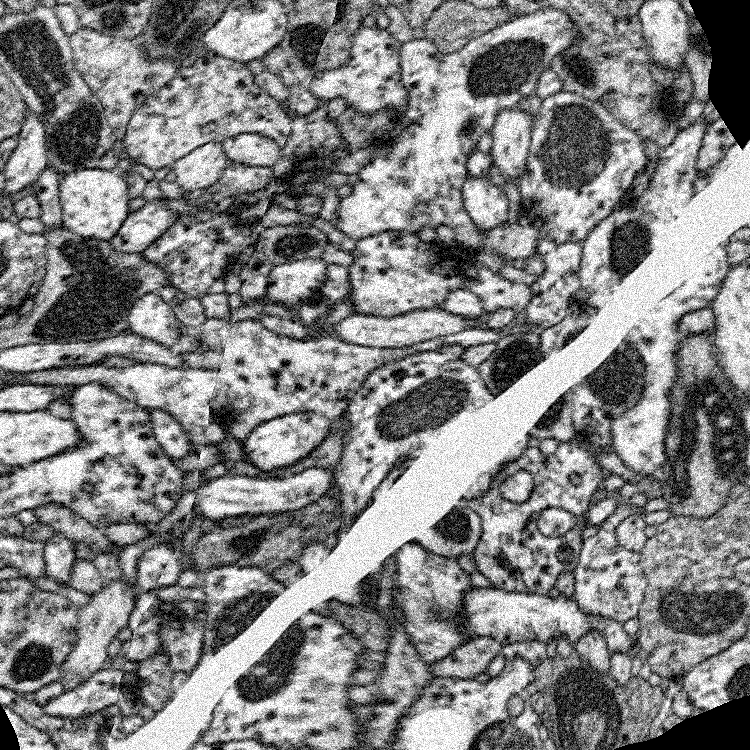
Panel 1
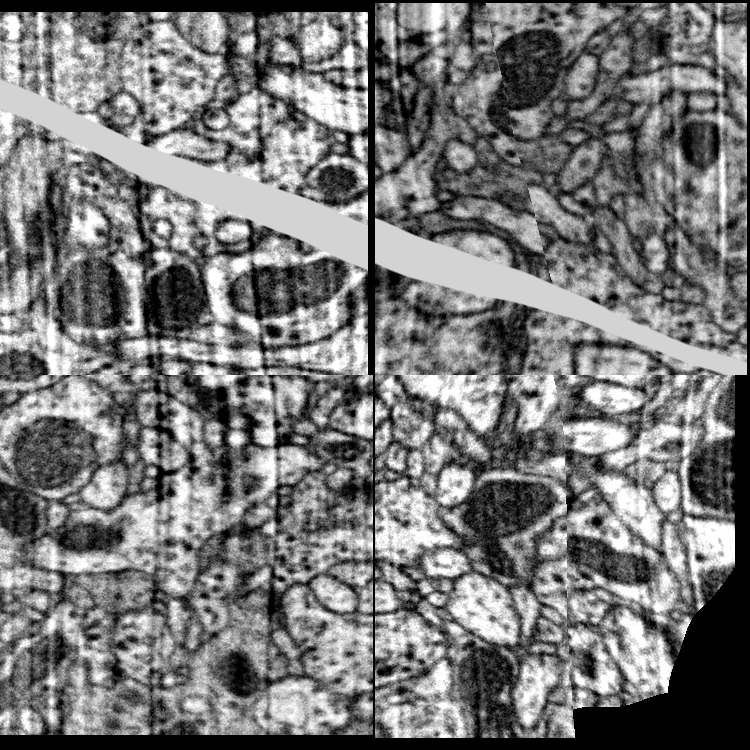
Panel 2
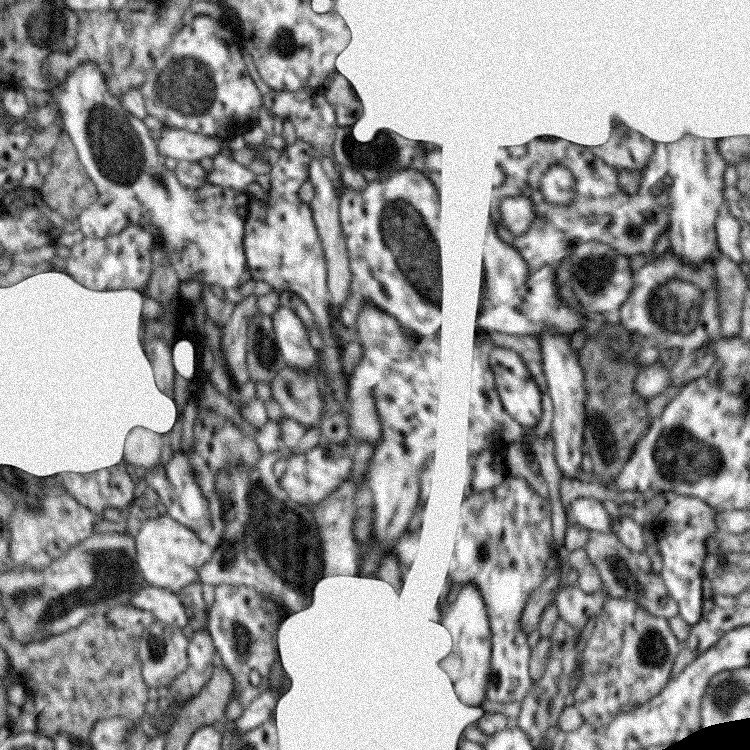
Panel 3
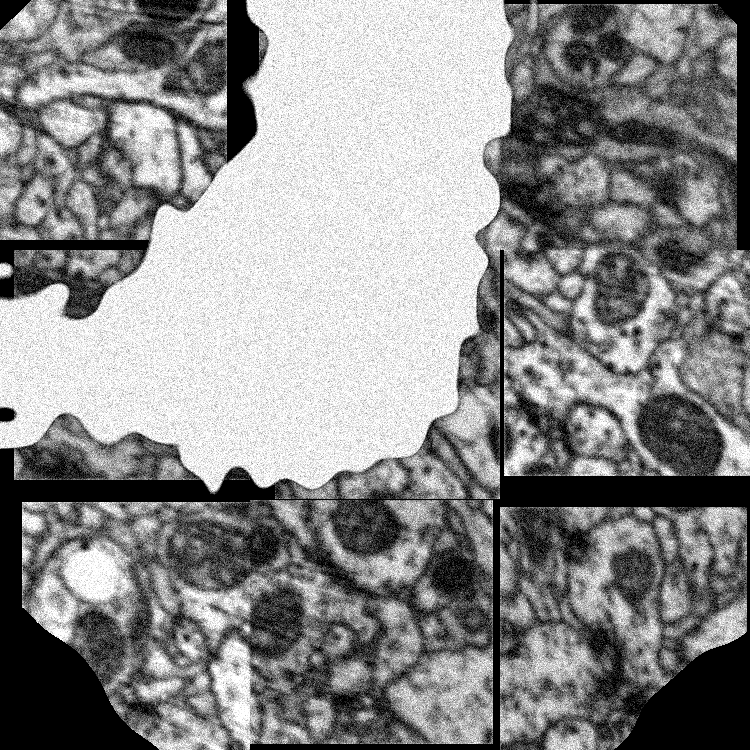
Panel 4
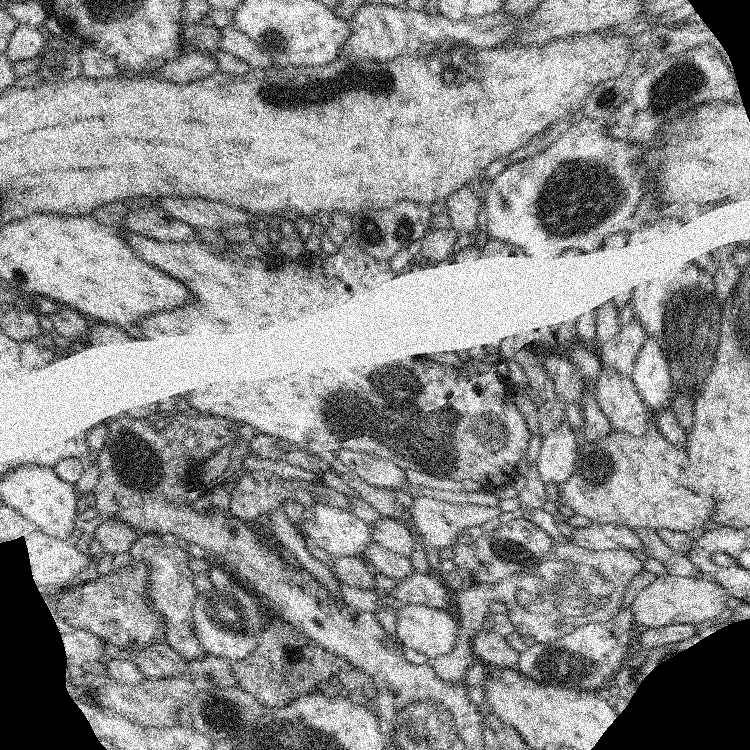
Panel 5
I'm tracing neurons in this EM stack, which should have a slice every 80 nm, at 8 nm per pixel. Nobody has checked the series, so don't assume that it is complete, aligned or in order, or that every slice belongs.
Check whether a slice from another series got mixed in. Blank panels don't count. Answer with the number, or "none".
5

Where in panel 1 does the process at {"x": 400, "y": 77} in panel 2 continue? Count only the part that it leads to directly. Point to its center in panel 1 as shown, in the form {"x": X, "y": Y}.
{"x": 430, "y": 583}

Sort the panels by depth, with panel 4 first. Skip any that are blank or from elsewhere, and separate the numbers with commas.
4, 3, 1, 2

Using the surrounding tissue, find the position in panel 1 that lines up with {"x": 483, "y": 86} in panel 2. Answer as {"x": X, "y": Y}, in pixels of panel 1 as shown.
{"x": 323, "y": 664}

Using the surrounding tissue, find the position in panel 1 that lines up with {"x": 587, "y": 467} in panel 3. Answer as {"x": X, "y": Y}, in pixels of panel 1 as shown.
{"x": 222, "y": 522}

